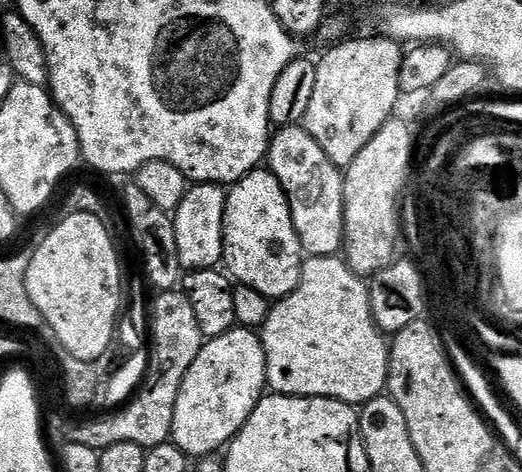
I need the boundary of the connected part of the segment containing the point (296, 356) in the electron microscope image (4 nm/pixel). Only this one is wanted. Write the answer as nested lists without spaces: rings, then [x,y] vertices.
[[[309,256],[304,262],[304,273],[298,282],[296,289],[289,296],[283,296],[281,300],[275,301],[266,318],[262,329],[262,339],[266,350],[266,370],[268,371],[267,387],[273,393],[282,396],[321,396],[331,400],[341,400],[344,404],[353,406],[363,406],[368,400],[381,395],[385,391],[388,383],[388,350],[389,341],[385,333],[374,322],[372,311],[370,310],[370,298],[368,297],[369,285],[359,276],[355,276],[349,270],[343,259],[333,256]]]

